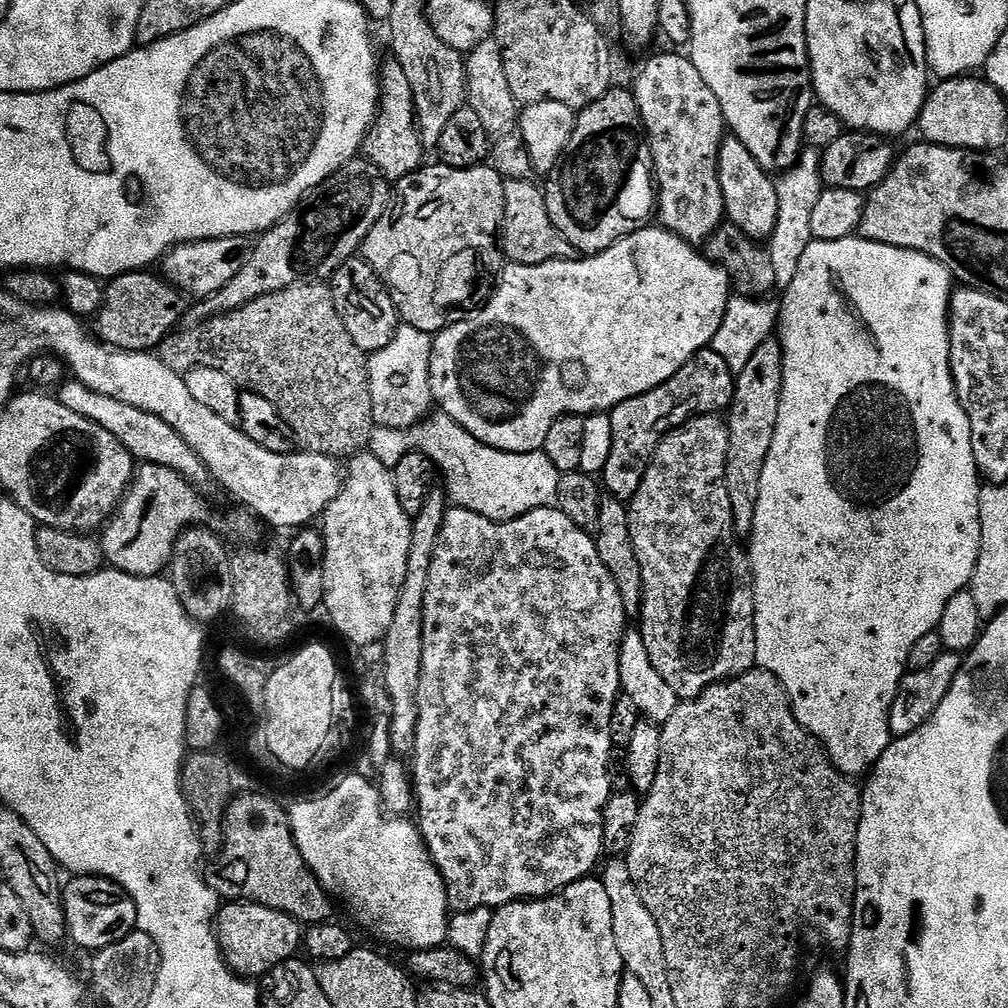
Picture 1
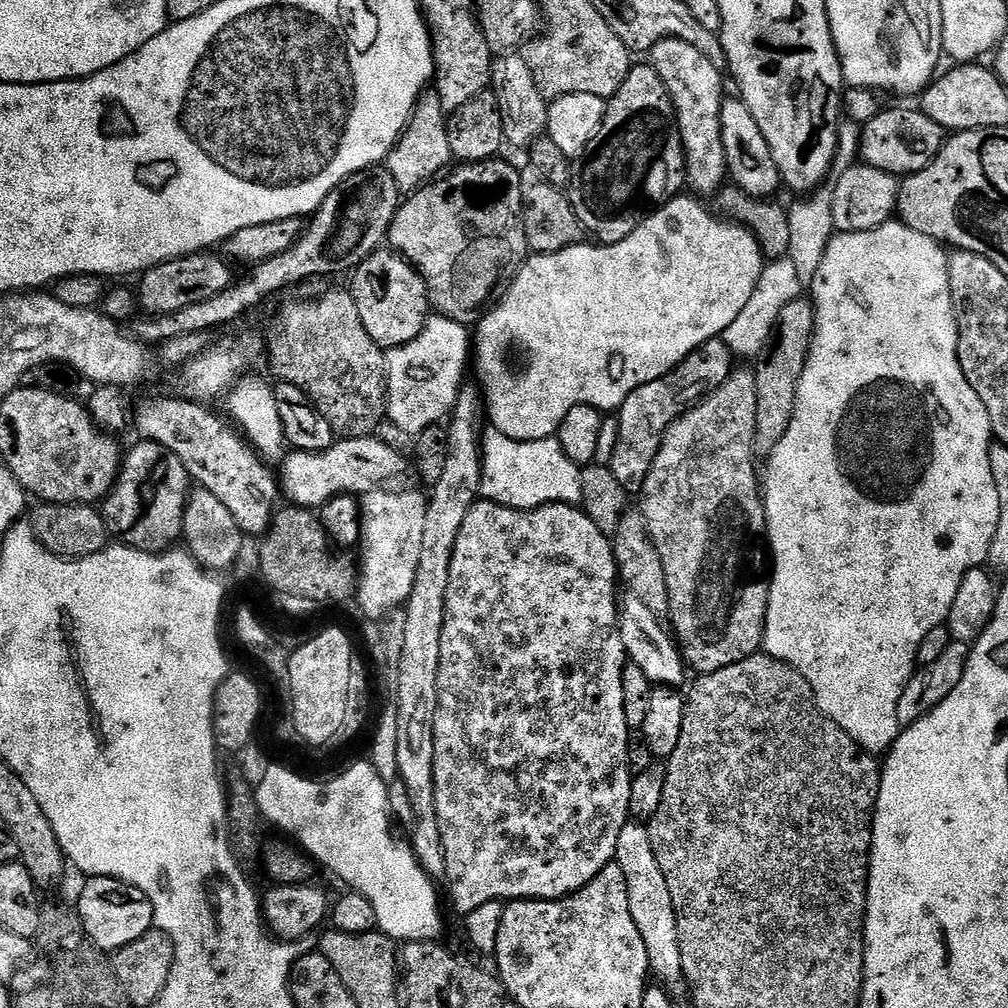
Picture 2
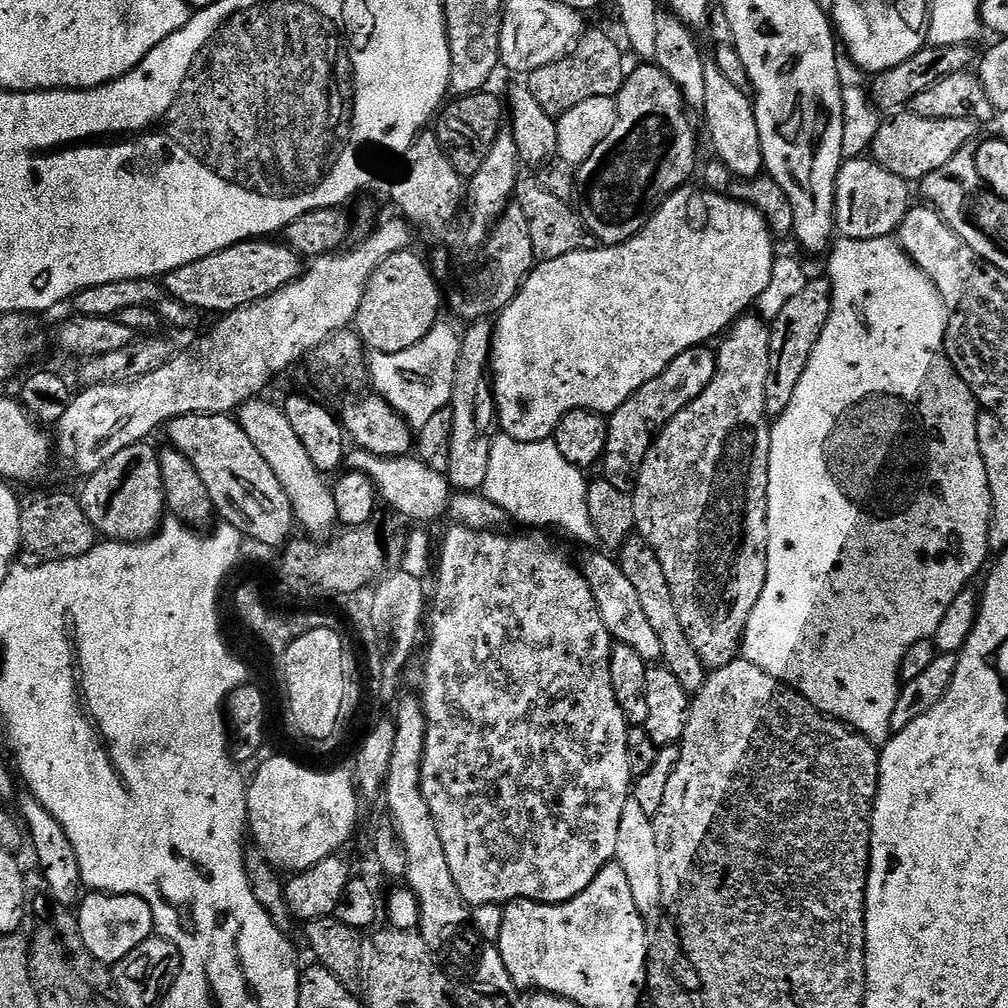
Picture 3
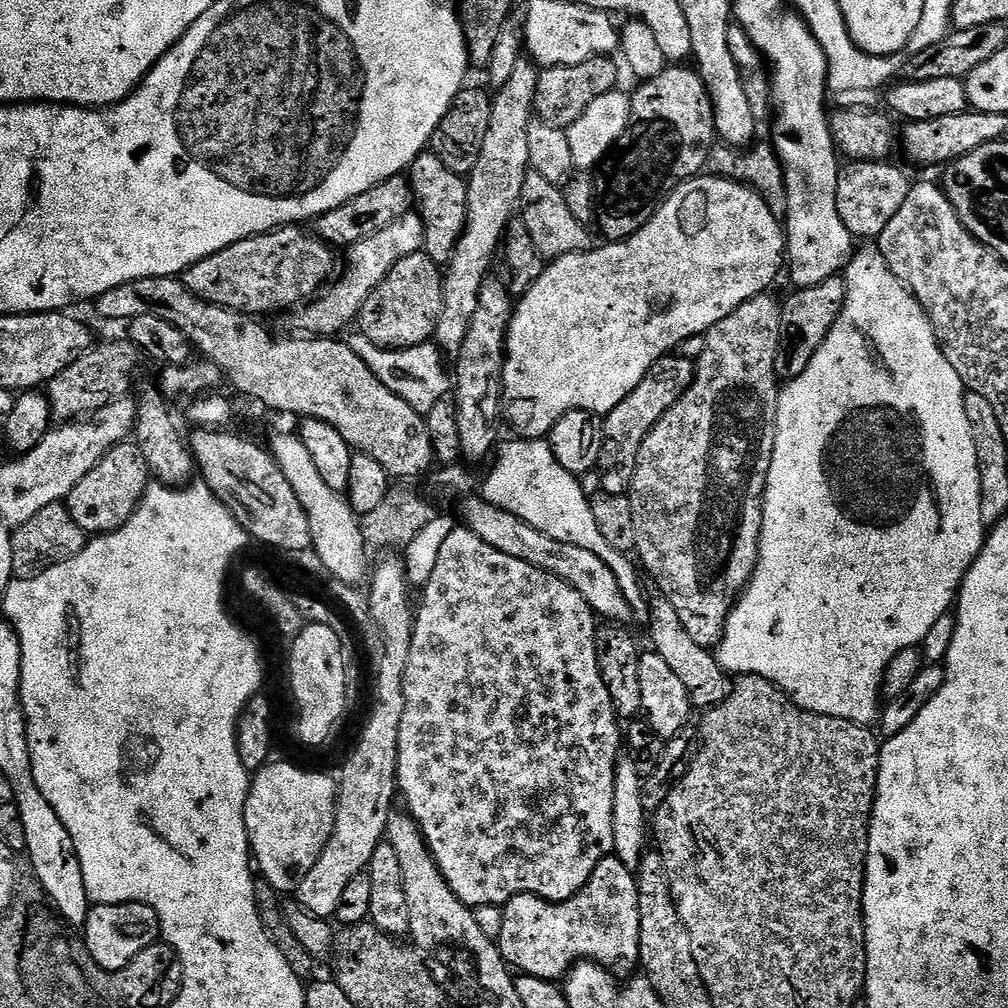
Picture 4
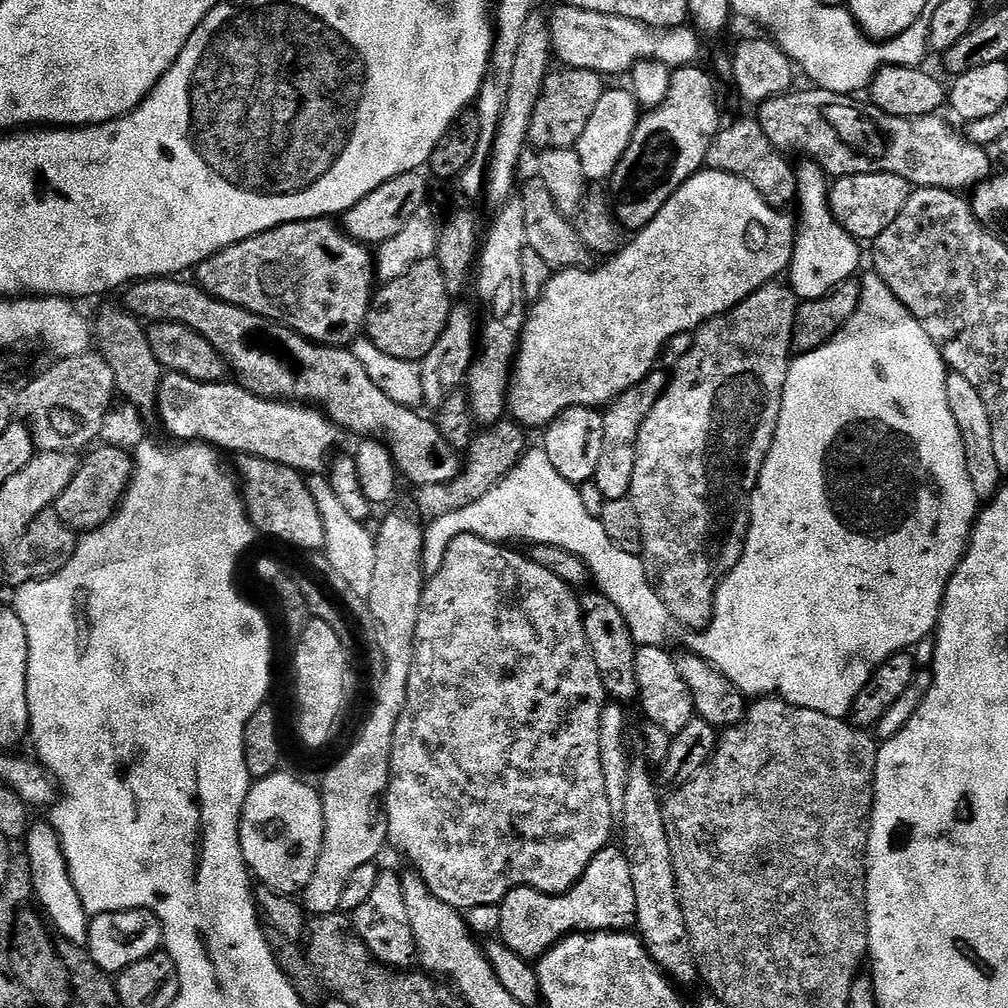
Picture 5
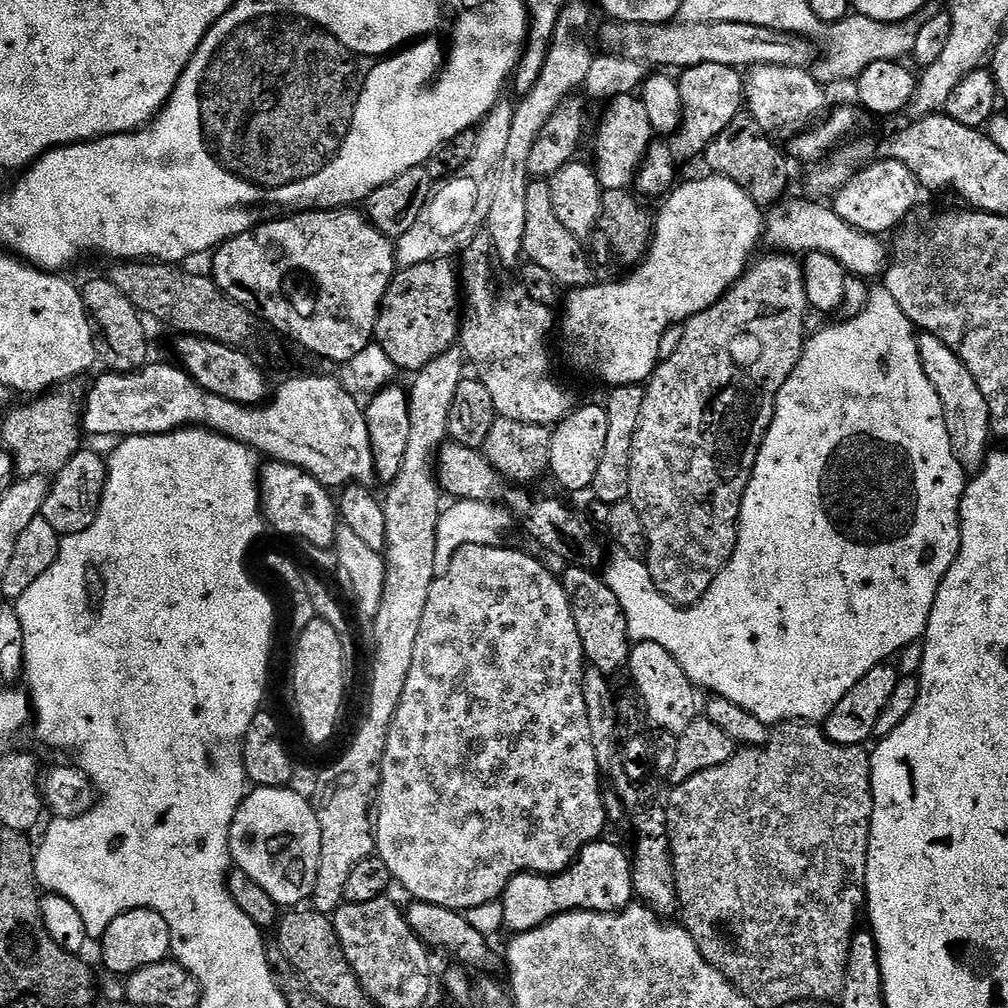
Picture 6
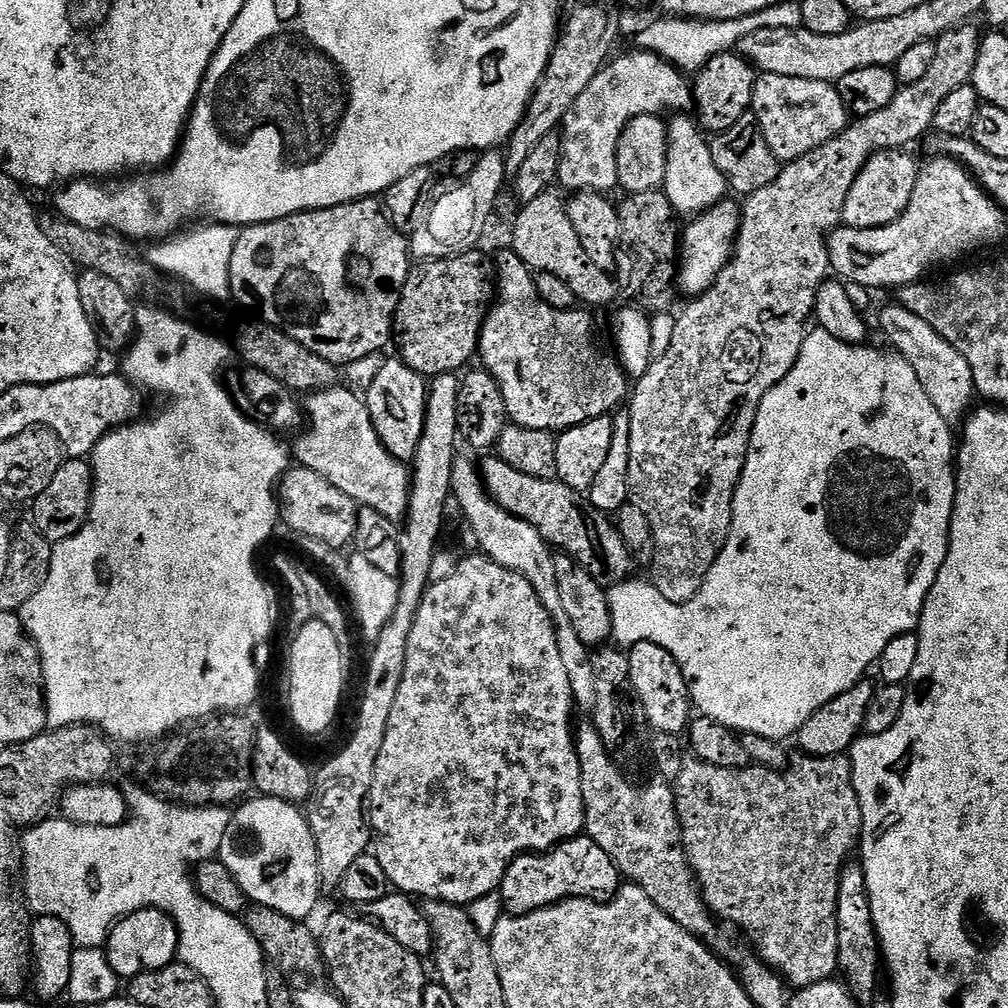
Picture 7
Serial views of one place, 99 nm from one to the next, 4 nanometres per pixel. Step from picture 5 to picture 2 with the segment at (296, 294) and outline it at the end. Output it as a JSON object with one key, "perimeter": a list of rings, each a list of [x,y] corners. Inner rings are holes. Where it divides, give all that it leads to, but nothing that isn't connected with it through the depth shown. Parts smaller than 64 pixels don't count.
{"perimeter":[[[205,250],[149,268],[139,277],[139,307],[150,316],[174,314],[174,310],[183,310],[185,306],[194,306],[198,302],[206,302],[206,298],[214,298],[214,294],[222,294],[222,290],[226,290],[234,282],[233,265],[223,255],[212,255],[216,254]]]}

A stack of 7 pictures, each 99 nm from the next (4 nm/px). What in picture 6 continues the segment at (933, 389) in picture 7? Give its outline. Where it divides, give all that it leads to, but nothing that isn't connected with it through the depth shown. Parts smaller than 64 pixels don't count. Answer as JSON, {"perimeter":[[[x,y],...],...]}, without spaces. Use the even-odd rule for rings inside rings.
{"perimeter":[[[924,334],[919,337],[920,361],[926,378],[930,378],[930,386],[938,394],[942,402],[942,410],[946,418],[946,430],[950,434],[950,442],[954,446],[954,458],[964,467],[965,473],[975,474],[984,466],[984,459],[990,451],[990,410],[986,406],[986,398],[982,398],[982,390],[978,390],[978,382],[974,382],[974,374],[966,370],[966,366],[938,338]]]}

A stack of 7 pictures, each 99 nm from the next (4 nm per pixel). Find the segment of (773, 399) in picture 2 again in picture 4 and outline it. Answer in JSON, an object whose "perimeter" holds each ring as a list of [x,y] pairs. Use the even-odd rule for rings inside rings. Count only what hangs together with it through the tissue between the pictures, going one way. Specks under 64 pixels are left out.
{"perimeter":[[[837,274],[826,278],[826,282],[818,282],[818,286],[796,288],[793,293],[780,304],[780,345],[776,355],[776,374],[784,382],[798,378],[798,374],[810,366],[810,358],[814,358],[830,334],[834,322],[838,322],[838,314],[846,298],[846,286],[843,275]]]}

